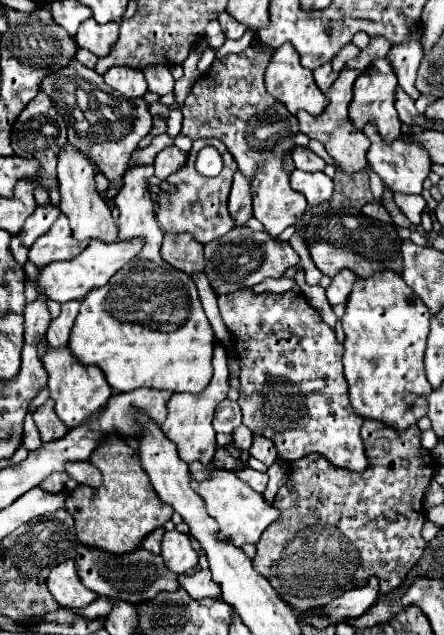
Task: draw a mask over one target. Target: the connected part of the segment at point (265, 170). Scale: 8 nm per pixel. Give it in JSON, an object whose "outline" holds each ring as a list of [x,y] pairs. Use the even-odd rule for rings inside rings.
{"outline":[[[252,46],[240,54],[226,56],[222,62],[216,60],[210,72],[192,86],[184,102],[182,134],[192,140],[218,138],[226,144],[238,164],[238,172],[250,178],[254,216],[266,226],[266,232],[276,238],[282,230],[300,220],[308,202],[304,194],[290,188],[290,172],[284,170],[286,154],[278,154],[294,148],[292,142],[294,132],[298,132],[298,122],[296,116],[290,114],[282,102],[276,102],[276,98],[264,88],[264,70],[268,62],[270,56]]]}

